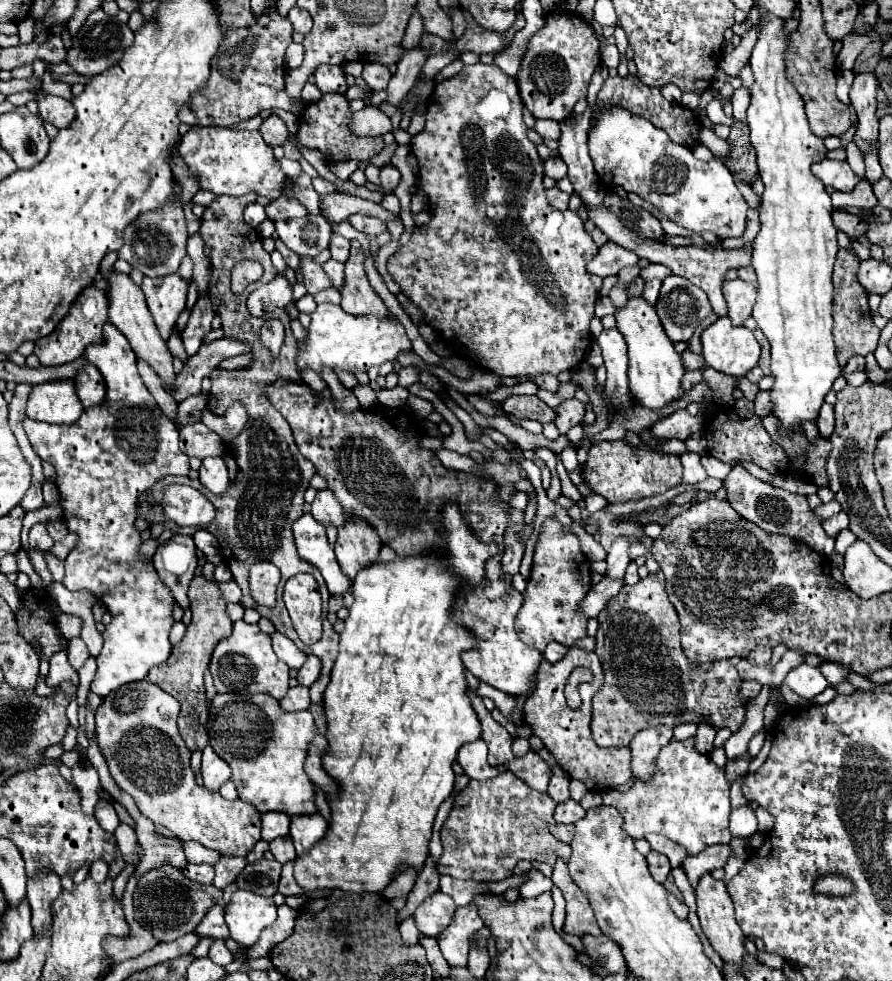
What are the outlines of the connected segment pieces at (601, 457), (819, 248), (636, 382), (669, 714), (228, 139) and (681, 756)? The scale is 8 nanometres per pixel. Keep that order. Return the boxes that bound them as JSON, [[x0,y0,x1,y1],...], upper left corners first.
[[584,440,682,504],[748,12,842,438],[614,298,684,412],[592,570,746,748],[178,126,286,198],[602,736,732,856]]

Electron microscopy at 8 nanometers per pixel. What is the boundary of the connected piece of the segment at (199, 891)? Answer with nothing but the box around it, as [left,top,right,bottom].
[134,866,216,942]

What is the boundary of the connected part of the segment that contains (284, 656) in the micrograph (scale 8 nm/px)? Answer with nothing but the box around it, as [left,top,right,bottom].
[272,632,306,668]

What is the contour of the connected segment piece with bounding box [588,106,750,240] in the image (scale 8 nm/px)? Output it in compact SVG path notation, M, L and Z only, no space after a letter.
M608 106L602 116L598 116L596 126L588 134L590 158L604 186L622 186L626 192L636 192L644 202L658 208L658 212L672 220L674 224L690 230L690 232L714 232L718 238L738 238L744 234L748 202L738 192L730 170L716 158L710 162L698 160L690 148L674 144L660 128L656 128L646 118L634 116L624 108Z

